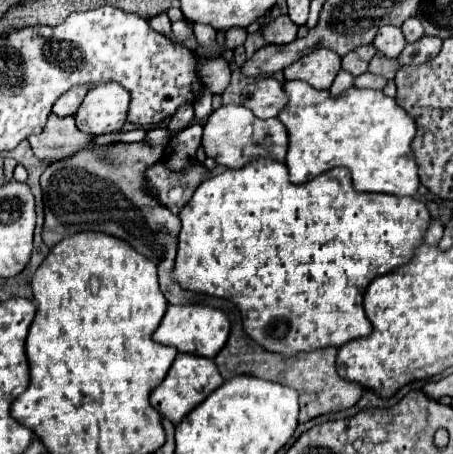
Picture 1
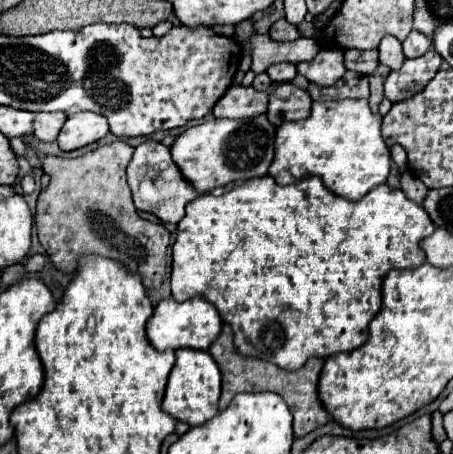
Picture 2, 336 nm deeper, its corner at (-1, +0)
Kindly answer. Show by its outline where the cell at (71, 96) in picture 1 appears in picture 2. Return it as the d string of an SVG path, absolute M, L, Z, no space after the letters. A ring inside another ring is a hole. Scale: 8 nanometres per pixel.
M54 111L54 113L36 113L34 119L34 137L40 141L56 141L64 121L66 121L64 111Z

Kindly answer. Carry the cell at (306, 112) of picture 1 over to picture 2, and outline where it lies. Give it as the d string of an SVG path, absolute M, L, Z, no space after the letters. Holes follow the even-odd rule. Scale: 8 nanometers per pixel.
M366 99L314 101L310 117L282 123L276 129L276 151L268 175L272 175L278 185L290 185L316 175L332 193L358 201L374 187L384 185L390 175L392 155L380 135L380 127L382 117L370 111Z

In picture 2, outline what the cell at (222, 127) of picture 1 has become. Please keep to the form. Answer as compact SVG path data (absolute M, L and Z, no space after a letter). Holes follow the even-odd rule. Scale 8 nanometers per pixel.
M266 115L252 119L210 119L178 135L170 153L182 175L186 175L200 193L208 193L226 183L268 175L268 167L274 159L274 137L276 127L266 119Z

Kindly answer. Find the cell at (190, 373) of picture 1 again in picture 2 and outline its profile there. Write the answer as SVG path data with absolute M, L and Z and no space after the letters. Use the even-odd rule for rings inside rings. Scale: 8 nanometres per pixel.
M178 349L176 365L172 367L172 373L168 379L162 409L178 421L184 421L188 425L202 425L206 419L212 419L218 413L220 383L222 383L220 369L208 351Z

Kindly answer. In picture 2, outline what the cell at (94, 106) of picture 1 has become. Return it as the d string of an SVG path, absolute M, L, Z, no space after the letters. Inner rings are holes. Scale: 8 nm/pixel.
M84 111L84 113L74 113L66 119L56 141L64 151L72 151L72 149L90 145L106 137L108 133L110 129L104 115L98 115L94 111Z

